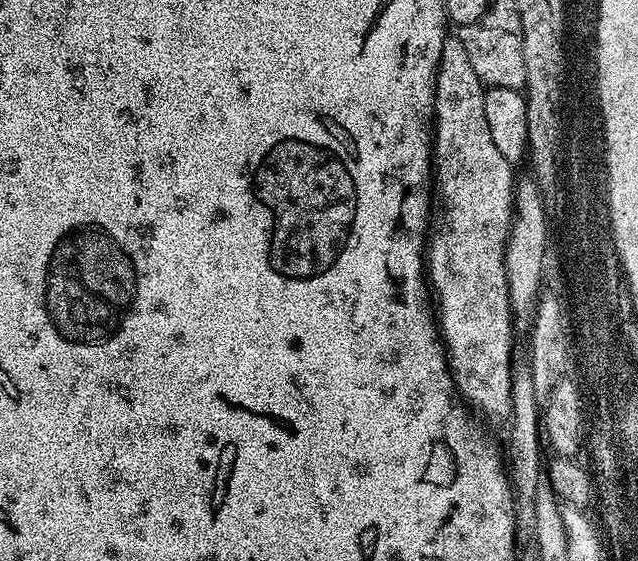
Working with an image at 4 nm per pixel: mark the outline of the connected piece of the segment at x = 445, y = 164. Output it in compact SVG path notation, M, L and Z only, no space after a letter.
M447 34L444 45L440 49L438 72L434 82L434 134L432 136L432 179L436 184L436 199L442 202L442 208L437 208L432 219L432 226L428 232L428 287L438 294L438 307L436 303L436 322L446 348L450 374L454 377L454 386L458 388L459 396L471 408L483 411L486 415L509 416L510 394L512 393L512 364L514 356L514 330L516 324L514 315L510 312L510 298L508 297L508 277L506 276L506 239L510 236L510 223L514 220L514 188L516 186L515 168L496 149L492 142L492 132L488 129L488 121L484 117L484 97L486 87L476 77L476 69L472 69L472 61L468 61L468 49L464 49L464 41L457 34Z

